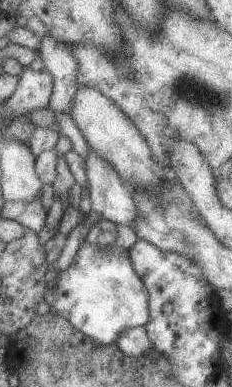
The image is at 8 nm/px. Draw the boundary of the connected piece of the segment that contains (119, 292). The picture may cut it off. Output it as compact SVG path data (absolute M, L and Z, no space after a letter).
M85 241L82 244L69 267L65 270L58 270L51 278L57 285L57 297L52 307L81 334L87 335L99 345L111 345L111 343L116 343L121 331L131 329L131 327L145 326L149 321L147 287L133 269L129 252L121 249L117 243L99 245Z

